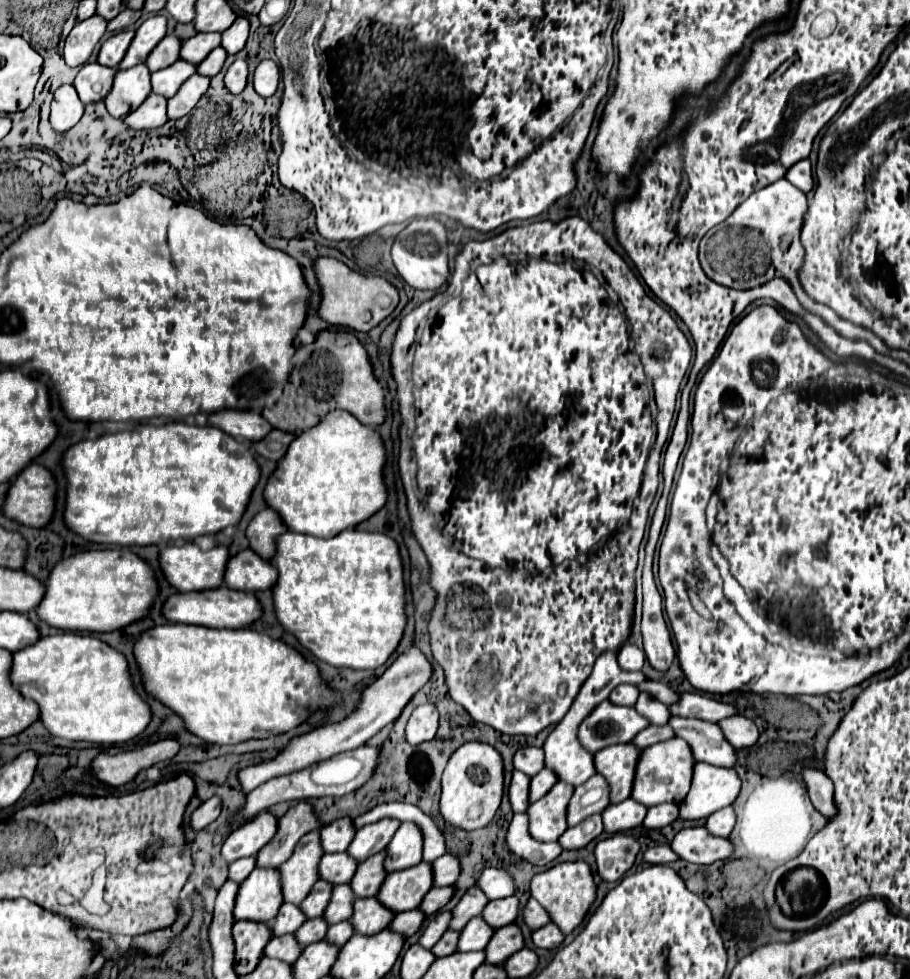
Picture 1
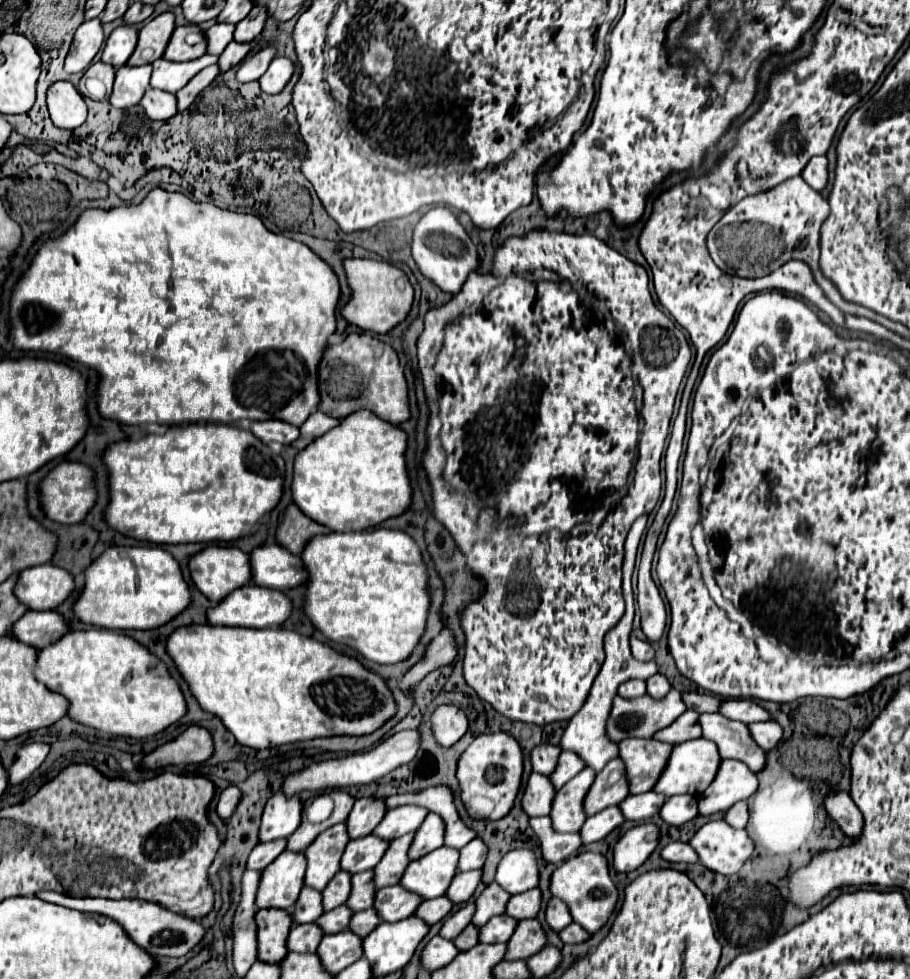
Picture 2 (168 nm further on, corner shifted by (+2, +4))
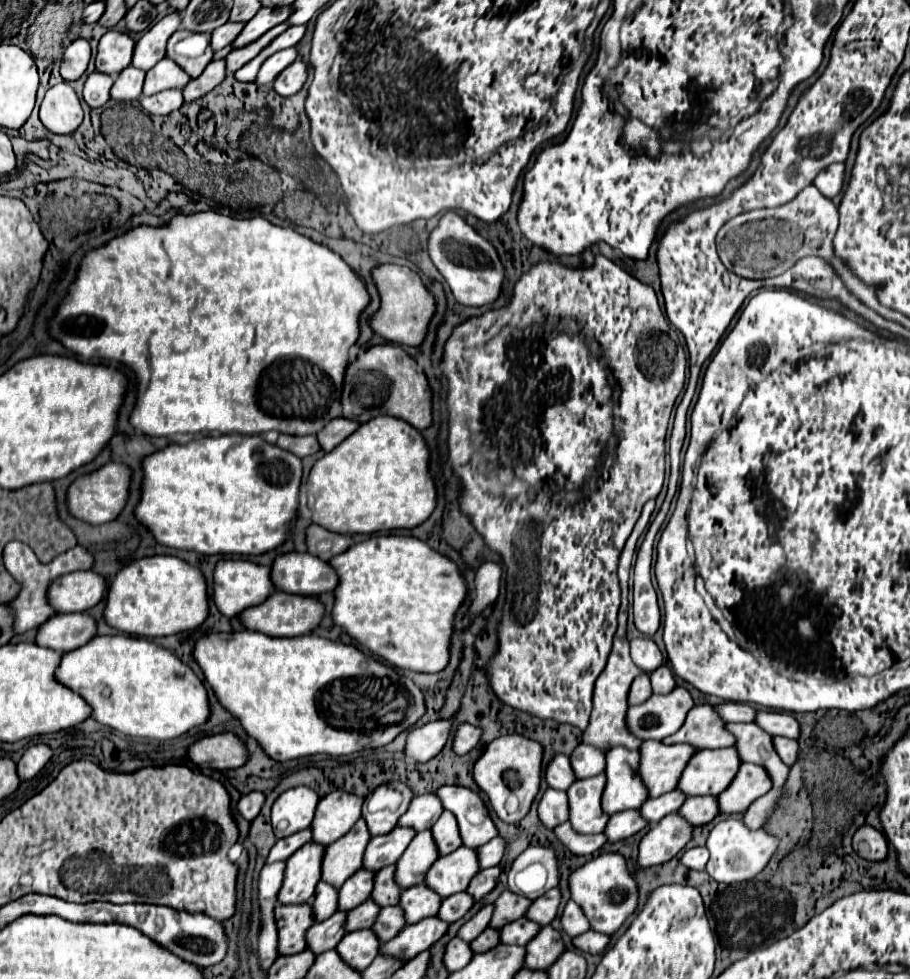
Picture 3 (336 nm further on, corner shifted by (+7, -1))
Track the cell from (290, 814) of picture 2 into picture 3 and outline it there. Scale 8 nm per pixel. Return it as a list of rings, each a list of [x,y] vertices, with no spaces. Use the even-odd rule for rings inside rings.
[[[293,787],[279,795],[271,809],[271,825],[275,835],[289,837],[297,831],[303,831],[313,821],[319,795],[309,787]]]

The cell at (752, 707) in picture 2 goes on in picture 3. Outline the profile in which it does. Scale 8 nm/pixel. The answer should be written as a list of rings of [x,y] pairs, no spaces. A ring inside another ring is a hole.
[[[759,711],[755,723],[771,735],[781,735],[789,739],[799,739],[801,727],[791,713],[777,713],[777,711]]]

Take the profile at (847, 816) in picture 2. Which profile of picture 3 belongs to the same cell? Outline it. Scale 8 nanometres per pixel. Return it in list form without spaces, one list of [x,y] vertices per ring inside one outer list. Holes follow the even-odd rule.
[[[861,827],[853,837],[853,849],[859,857],[867,861],[885,861],[889,855],[889,845],[883,833],[873,827]]]

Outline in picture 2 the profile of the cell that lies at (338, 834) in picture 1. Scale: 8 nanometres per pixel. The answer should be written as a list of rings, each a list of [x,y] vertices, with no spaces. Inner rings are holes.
[[[360,798],[356,800],[354,808],[350,810],[346,818],[346,828],[350,830],[350,840],[352,838],[362,838],[368,836],[376,824],[382,820],[386,808],[382,800],[370,800],[370,798]]]

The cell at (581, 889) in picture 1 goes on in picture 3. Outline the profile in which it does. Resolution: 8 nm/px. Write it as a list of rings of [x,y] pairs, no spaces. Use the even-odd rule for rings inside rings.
[[[605,853],[597,859],[585,863],[577,871],[571,873],[571,895],[573,901],[579,903],[591,923],[593,931],[613,935],[627,921],[629,915],[635,913],[639,901],[637,883],[627,867],[627,861],[619,853]]]

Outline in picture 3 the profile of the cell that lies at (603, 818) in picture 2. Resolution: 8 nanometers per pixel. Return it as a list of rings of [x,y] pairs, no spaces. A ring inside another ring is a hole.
[[[621,811],[611,815],[605,835],[609,837],[609,841],[621,841],[639,833],[645,827],[649,827],[649,821],[639,811]]]

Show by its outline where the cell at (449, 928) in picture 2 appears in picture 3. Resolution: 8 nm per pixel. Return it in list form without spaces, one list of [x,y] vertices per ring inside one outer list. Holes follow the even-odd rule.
[[[485,905],[481,911],[477,911],[477,915],[473,915],[459,931],[459,937],[465,941],[473,941],[477,939],[477,935],[481,935],[481,931],[485,931],[485,927],[489,925],[489,919],[493,917],[493,905]]]

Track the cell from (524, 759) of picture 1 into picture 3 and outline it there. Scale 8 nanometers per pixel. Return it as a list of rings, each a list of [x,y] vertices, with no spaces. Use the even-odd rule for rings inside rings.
[[[567,755],[553,757],[553,761],[545,769],[545,779],[553,789],[567,791],[571,787],[571,783],[577,781],[577,777],[573,775],[573,767],[569,763],[569,757]]]

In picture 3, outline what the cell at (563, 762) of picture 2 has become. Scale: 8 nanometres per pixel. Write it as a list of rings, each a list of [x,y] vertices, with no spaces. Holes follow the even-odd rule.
[[[581,743],[571,755],[571,765],[577,779],[599,775],[605,771],[605,753],[597,751],[597,747],[589,747],[587,743]]]

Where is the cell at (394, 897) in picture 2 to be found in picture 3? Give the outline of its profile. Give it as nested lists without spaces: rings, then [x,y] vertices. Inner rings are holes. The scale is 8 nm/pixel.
[[[415,885],[401,893],[401,907],[405,911],[407,923],[417,923],[425,917],[435,917],[441,907],[441,897],[425,885]]]

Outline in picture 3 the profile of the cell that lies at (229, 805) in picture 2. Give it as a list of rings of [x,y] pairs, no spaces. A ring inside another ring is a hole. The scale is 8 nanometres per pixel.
[[[253,791],[253,793],[249,793],[247,797],[241,797],[241,799],[239,799],[239,803],[237,803],[237,813],[239,813],[241,817],[253,821],[253,819],[259,815],[263,803],[265,803],[265,793]]]

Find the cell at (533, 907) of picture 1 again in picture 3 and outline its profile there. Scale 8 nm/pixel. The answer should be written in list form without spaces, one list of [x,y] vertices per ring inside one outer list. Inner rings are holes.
[[[569,901],[565,911],[563,911],[563,917],[561,917],[561,923],[563,923],[563,929],[567,935],[571,937],[577,937],[585,931],[589,931],[589,921],[585,919],[585,913],[581,911],[581,907],[575,903],[575,901]]]

